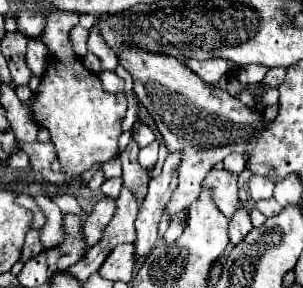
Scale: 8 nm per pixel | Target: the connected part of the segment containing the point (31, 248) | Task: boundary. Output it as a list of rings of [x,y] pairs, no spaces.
[[[30,229],[28,235],[26,235],[26,243],[22,247],[22,257],[20,261],[28,261],[32,257],[36,257],[38,253],[42,253],[42,245],[38,243],[38,231],[40,229]]]

